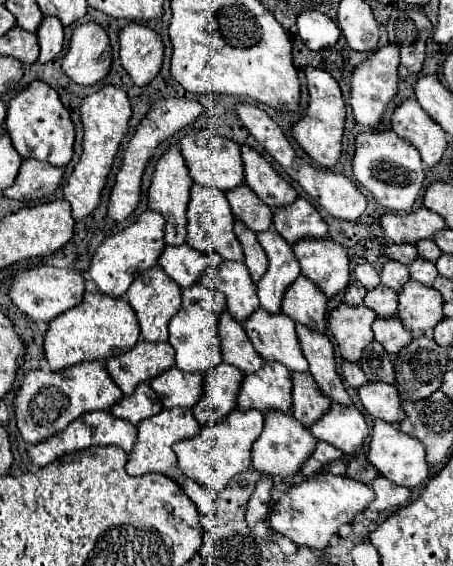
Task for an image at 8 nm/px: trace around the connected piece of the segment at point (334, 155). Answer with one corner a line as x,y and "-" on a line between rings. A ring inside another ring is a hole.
306,67
306,79
308,79
308,91
310,91
310,103
306,109
306,117
296,123
292,129
292,135
296,143
308,153
312,161
316,161
320,167
330,169
338,163
342,153
342,135
344,135
344,123
346,123
346,105
342,99
342,91
338,83
332,79
330,73
314,67

